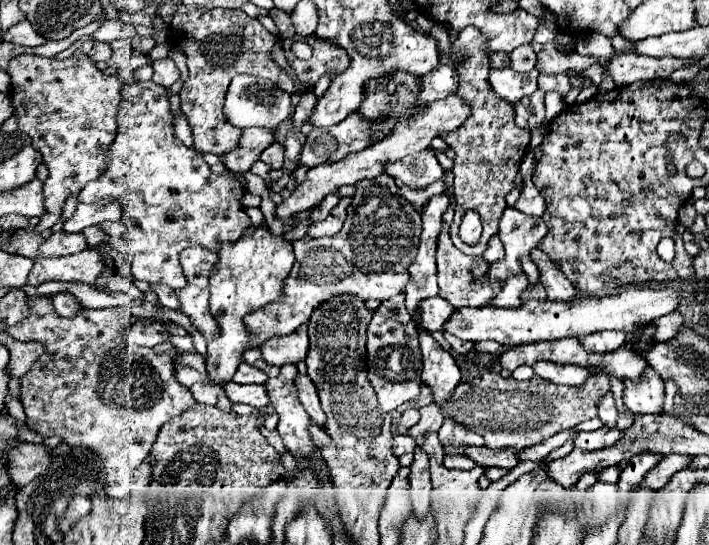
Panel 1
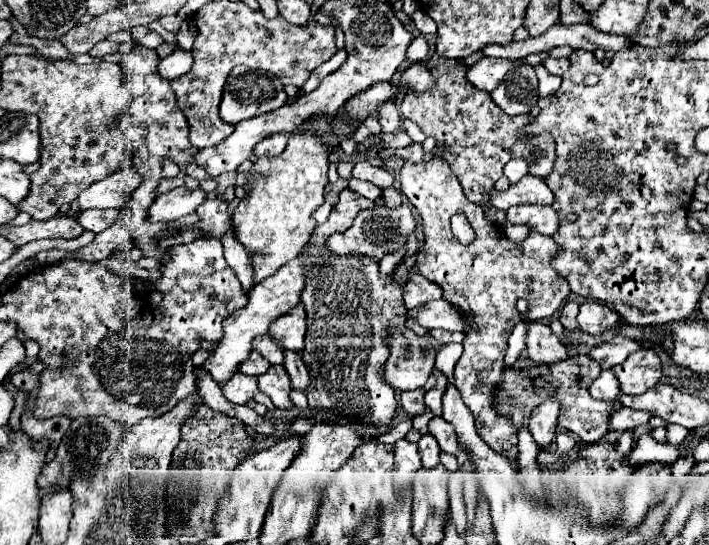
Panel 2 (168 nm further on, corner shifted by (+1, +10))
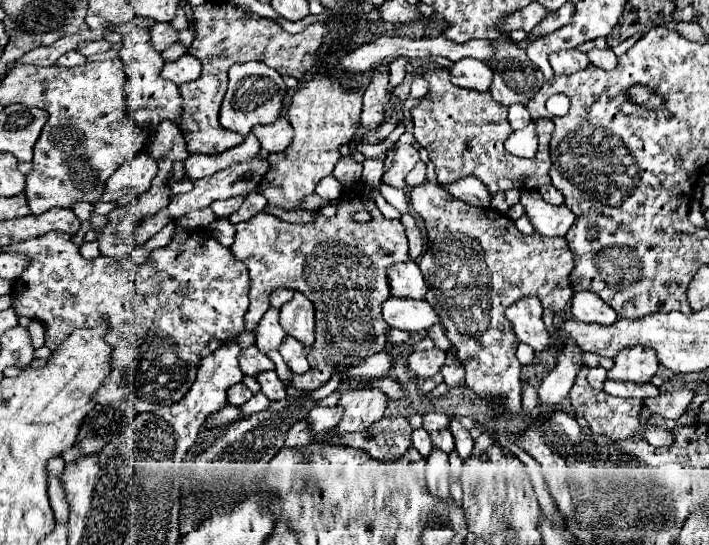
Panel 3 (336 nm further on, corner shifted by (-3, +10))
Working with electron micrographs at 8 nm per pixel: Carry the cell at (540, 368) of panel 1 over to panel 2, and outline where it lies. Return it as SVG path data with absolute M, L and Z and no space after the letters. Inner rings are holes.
M531 322L527 326L525 344L527 344L529 358L537 364L553 364L553 362L561 362L567 358L565 346L545 324Z

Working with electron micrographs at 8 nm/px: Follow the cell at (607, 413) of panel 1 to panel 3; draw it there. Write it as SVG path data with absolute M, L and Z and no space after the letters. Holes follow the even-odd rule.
M591 368L587 380L589 380L591 388L603 390L603 384L605 384L605 380L607 380L607 370L605 370L605 368Z

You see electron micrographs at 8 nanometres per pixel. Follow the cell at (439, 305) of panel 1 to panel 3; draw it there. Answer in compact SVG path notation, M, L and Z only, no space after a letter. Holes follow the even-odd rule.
M415 262L393 266L393 270L389 270L389 284L393 284L395 298L423 300L427 294L427 284Z

